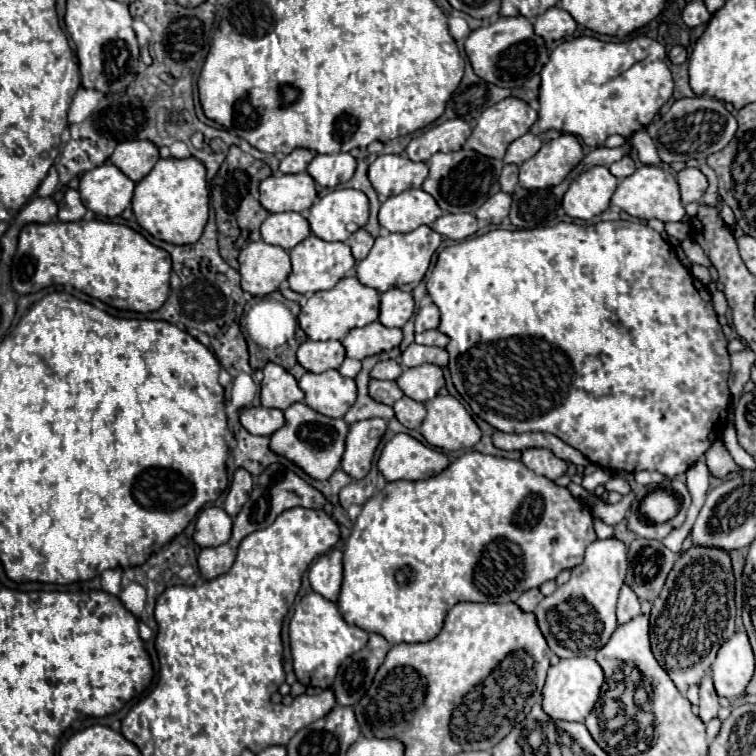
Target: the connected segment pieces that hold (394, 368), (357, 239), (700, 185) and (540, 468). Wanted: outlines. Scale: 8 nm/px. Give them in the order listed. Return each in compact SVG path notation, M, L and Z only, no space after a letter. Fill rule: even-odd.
M395 359L379 361L369 373L371 379L381 379L381 381L395 381L399 375L401 375L401 367Z
M359 229L359 231L355 231L355 233L345 241L345 245L351 249L355 261L359 263L361 259L365 259L365 257L369 255L369 251L371 251L371 247L373 247L373 241L375 241L375 239L373 239L365 229Z
M683 169L677 175L679 181L679 189L681 189L681 203L699 203L701 197L707 191L707 177L699 171L699 169Z
M525 449L521 453L521 461L525 467L529 467L533 473L543 475L551 481L561 477L567 471L567 463L563 459L557 459L549 449Z

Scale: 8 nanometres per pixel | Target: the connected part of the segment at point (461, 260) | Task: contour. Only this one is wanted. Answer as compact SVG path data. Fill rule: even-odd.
M601 221L595 225L575 225L575 223L557 223L553 227L535 227L535 229L515 229L515 231L489 231L479 237L459 241L451 247L445 247L433 267L431 279L427 281L427 291L431 301L441 311L439 333L449 337L449 371L455 389L467 401L471 411L487 421L493 429L503 433L525 433L525 431L543 431L553 433L571 447L579 449L591 463L603 469L615 471L659 471L665 477L673 479L675 475L685 473L723 433L727 423L727 407L731 401L727 379L731 371L727 337L717 321L713 309L711 293L707 287L687 275L673 247L651 227L631 221ZM641 277L641 285L635 291L633 283Z

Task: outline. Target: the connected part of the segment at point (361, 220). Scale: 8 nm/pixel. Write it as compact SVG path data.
M335 189L321 197L305 213L311 231L323 241L345 241L349 225L365 227L369 219L369 201L357 189Z

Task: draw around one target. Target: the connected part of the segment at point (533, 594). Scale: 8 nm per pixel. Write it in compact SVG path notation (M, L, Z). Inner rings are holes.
M533 589L533 591L525 591L525 595L521 595L521 599L517 599L517 605L519 605L521 611L533 613L541 599L543 599L541 591L539 591L539 589Z

